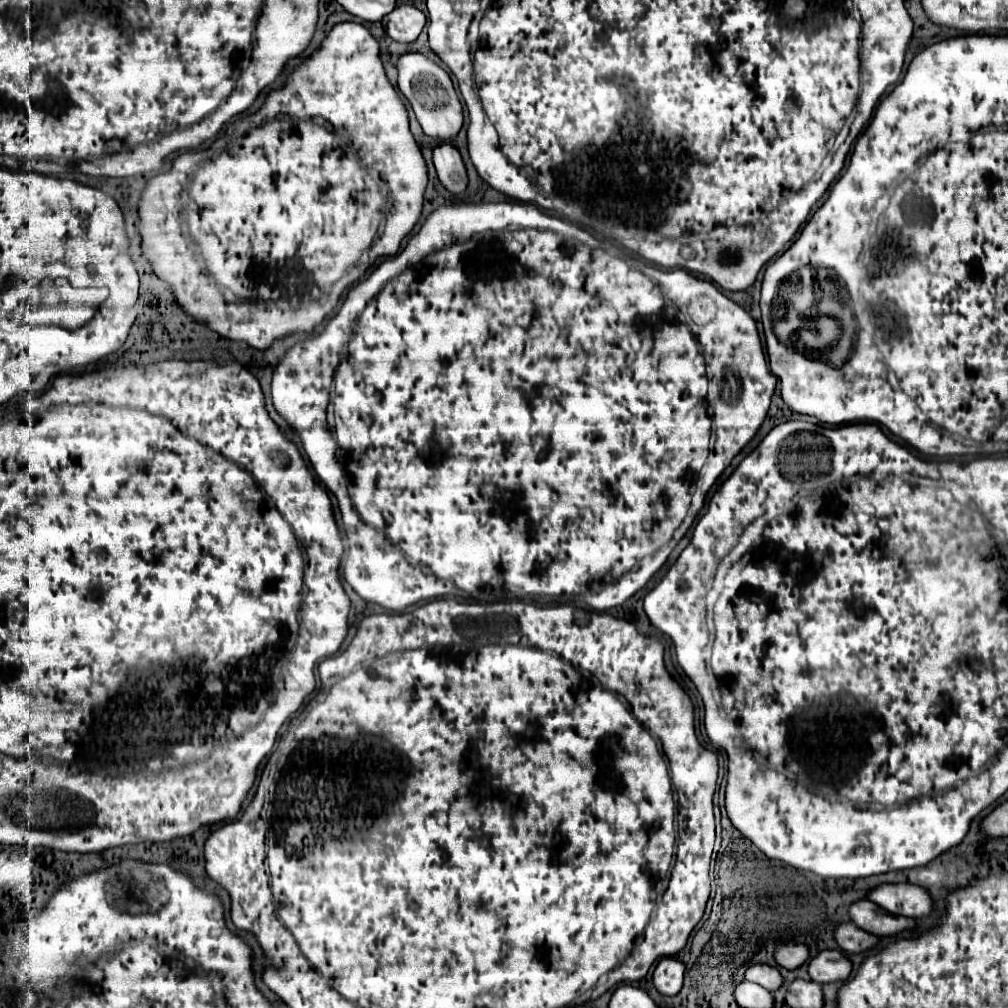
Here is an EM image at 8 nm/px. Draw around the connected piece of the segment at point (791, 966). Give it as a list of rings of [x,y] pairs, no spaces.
[[[788,944],[788,946],[780,946],[774,952],[774,958],[780,966],[784,966],[786,970],[796,970],[800,968],[810,956],[808,946],[804,944]]]

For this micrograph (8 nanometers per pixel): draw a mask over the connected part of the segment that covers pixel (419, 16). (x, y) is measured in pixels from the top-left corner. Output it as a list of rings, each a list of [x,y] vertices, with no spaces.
[[[398,6],[382,18],[386,34],[396,42],[414,42],[426,24],[426,16],[414,6]]]

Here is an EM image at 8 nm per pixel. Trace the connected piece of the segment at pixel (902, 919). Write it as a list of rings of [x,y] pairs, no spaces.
[[[860,900],[850,906],[850,918],[856,926],[870,934],[894,936],[906,930],[916,930],[916,922],[906,916],[894,916],[882,906],[876,906],[872,900]]]

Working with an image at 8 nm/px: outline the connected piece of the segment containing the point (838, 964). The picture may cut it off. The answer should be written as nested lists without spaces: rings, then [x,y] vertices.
[[[824,950],[810,960],[808,974],[814,982],[844,982],[852,972],[852,962],[840,950]]]

